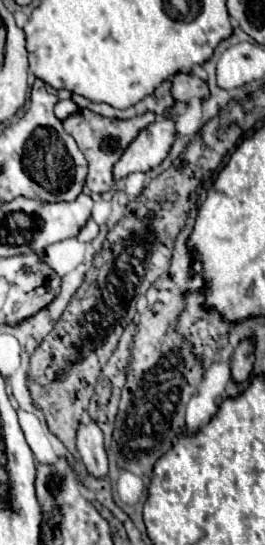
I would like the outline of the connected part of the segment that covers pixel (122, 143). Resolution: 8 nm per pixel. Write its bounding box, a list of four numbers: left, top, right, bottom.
[63,110,155,194]

